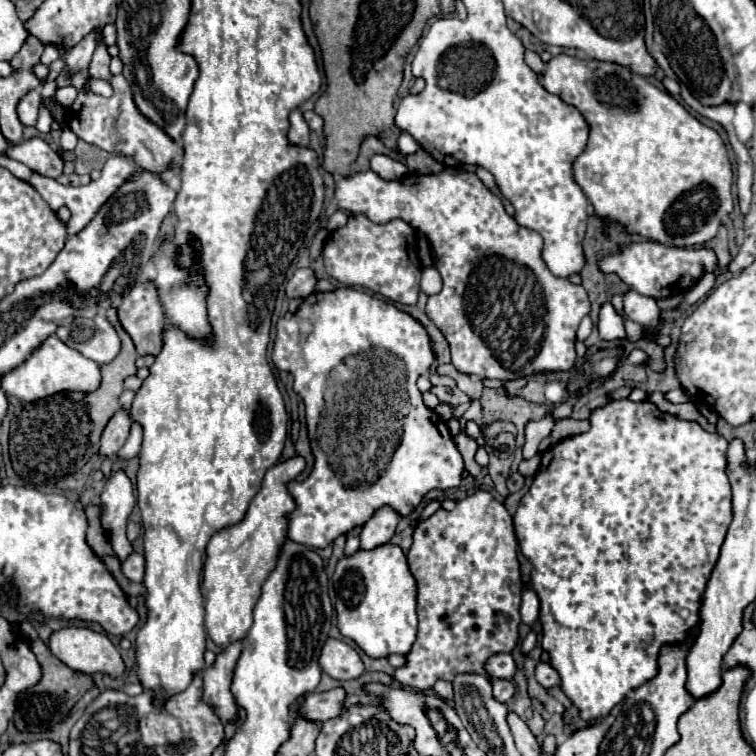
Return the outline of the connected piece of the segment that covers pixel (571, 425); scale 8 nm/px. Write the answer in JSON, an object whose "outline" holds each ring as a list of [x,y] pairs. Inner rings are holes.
{"outline":[[[561,419],[561,421],[555,423],[553,433],[541,441],[539,451],[545,451],[547,447],[555,445],[557,441],[561,441],[565,437],[571,437],[571,435],[577,435],[577,433],[583,433],[587,429],[589,429],[589,421],[587,419],[581,419],[581,421],[577,421],[577,419]]]}

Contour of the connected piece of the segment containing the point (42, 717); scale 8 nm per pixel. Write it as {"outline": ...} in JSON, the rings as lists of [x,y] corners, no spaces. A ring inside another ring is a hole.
{"outline":[[[41,639],[31,641],[29,647],[41,665],[43,677],[31,689],[25,689],[23,693],[19,693],[13,721],[15,721],[15,727],[21,731],[41,731],[41,729],[49,729],[55,723],[59,723],[69,713],[69,709],[81,699],[81,695],[93,685],[93,679],[85,673],[79,673],[79,671],[65,667],[65,663],[61,663]]]}

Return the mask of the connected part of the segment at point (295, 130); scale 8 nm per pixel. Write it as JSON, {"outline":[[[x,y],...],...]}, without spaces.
{"outline":[[[295,109],[289,115],[289,121],[291,121],[289,141],[293,145],[309,145],[309,127],[307,127],[307,123],[303,119],[303,111],[301,109]]]}

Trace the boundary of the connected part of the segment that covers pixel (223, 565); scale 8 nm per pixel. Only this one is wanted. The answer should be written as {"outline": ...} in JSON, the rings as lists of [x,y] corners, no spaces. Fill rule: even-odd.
{"outline":[[[293,455],[287,461],[281,461],[273,465],[265,477],[261,491],[253,497],[247,515],[241,523],[227,527],[219,533],[215,533],[207,545],[207,559],[203,565],[203,597],[205,597],[205,629],[209,637],[215,641],[219,647],[227,647],[233,641],[245,639],[251,623],[253,623],[253,607],[261,595],[261,583],[269,577],[269,571],[277,565],[277,547],[281,547],[281,539],[287,539],[287,529],[289,529],[289,515],[295,511],[295,499],[289,493],[287,485],[297,479],[305,469],[305,457]]]}

